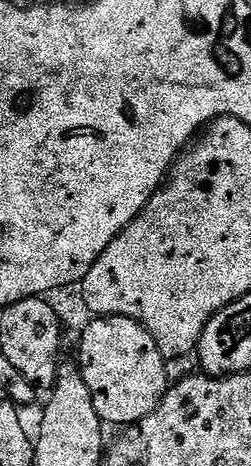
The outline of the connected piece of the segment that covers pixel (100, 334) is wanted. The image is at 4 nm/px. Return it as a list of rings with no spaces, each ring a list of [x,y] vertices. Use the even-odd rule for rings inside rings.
[[[97,317],[81,333],[81,350],[75,354],[91,391],[91,403],[106,426],[140,425],[165,398],[171,382],[165,370],[166,357],[159,351],[155,339],[139,323],[126,317]]]

